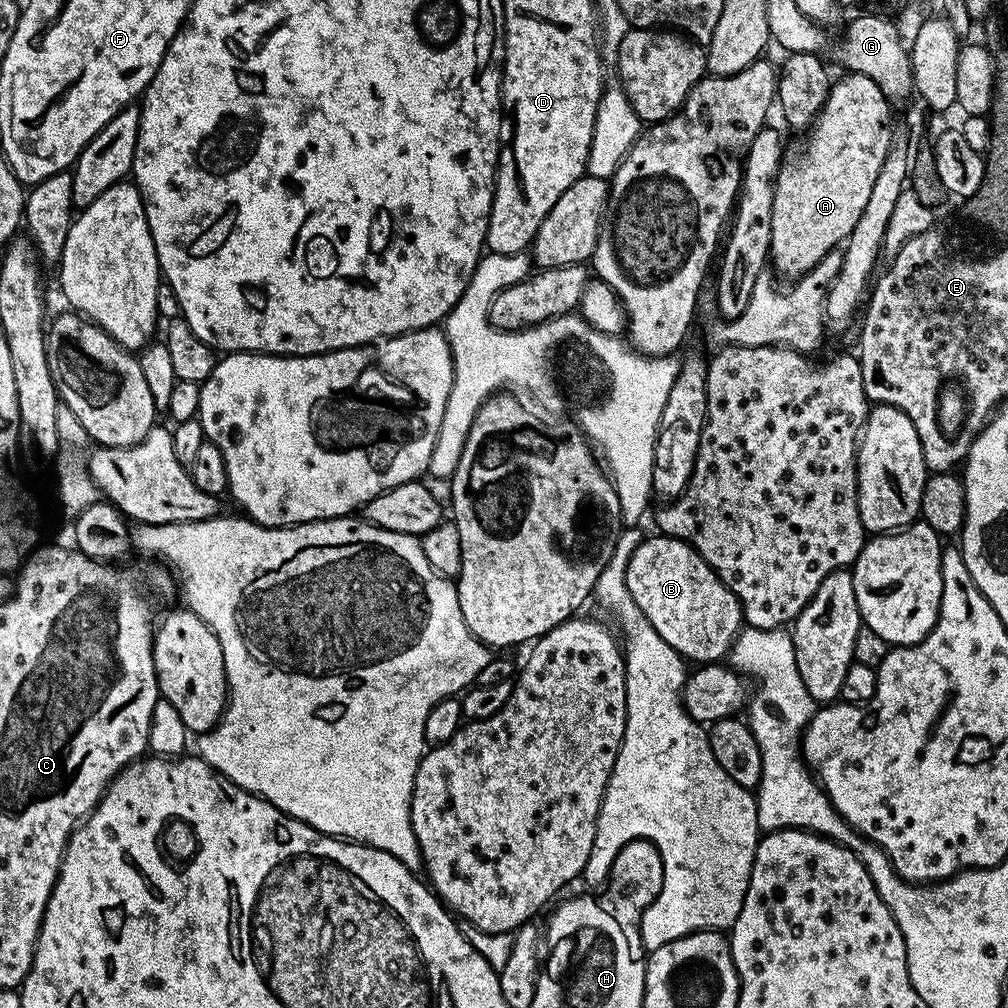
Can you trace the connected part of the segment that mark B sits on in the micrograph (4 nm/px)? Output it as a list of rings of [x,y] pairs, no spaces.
[[[645,535],[634,554],[630,554],[630,562],[626,566],[626,590],[630,590],[630,598],[638,602],[638,610],[646,614],[650,626],[654,626],[654,630],[658,630],[662,639],[685,661],[697,665],[723,661],[731,653],[732,643],[740,635],[744,624],[744,613],[740,610],[738,598],[718,578],[715,570],[694,551],[691,544],[673,536],[655,535]]]

